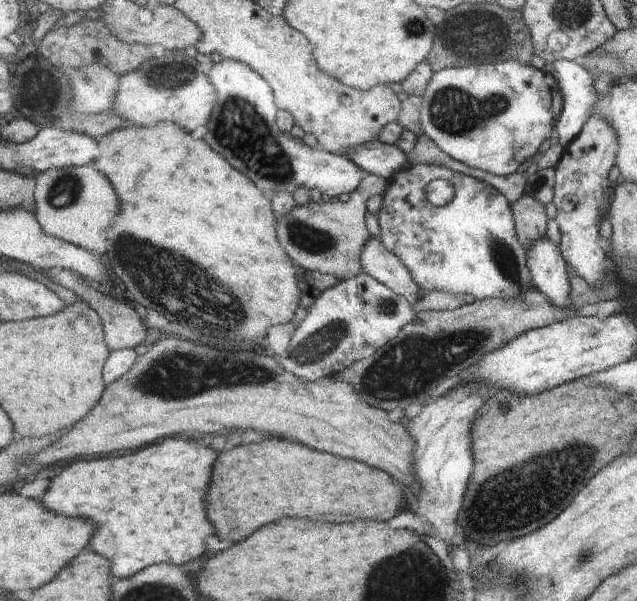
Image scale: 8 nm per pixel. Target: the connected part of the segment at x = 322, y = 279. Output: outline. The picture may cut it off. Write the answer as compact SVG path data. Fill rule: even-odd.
M296 264L296 271L298 271L298 287L302 291L299 310L301 315L316 303L323 291L336 287L342 281L336 275L326 275L326 273L310 271L310 269L306 269L299 264Z

